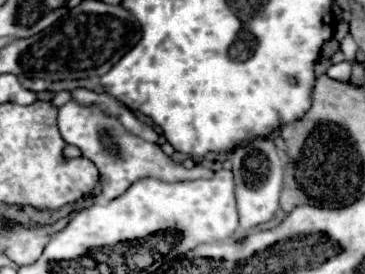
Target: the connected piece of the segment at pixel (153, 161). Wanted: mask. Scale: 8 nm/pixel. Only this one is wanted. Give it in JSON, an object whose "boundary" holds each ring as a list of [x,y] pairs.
{"boundary":[[[74,99],[58,107],[58,129],[62,139],[68,145],[74,145],[82,151],[86,159],[90,159],[100,171],[102,195],[106,199],[116,199],[122,195],[134,181],[142,177],[156,177],[162,181],[184,181],[184,179],[206,179],[212,177],[212,171],[196,165],[192,169],[182,167],[170,155],[162,151],[158,143],[148,143],[132,133],[128,133],[122,123],[110,115],[106,115],[98,105],[80,105]]]}

